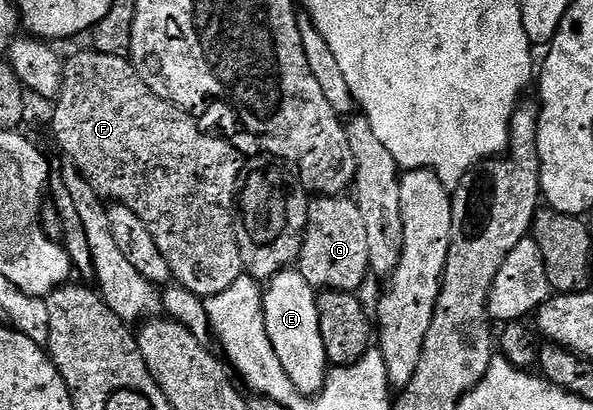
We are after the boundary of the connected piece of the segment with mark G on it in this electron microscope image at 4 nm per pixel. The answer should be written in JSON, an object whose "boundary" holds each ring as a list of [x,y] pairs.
{"boundary":[[[317,196],[310,201],[307,228],[303,236],[303,248],[295,263],[300,270],[303,280],[311,284],[314,290],[360,291],[365,277],[370,277],[369,253],[367,252],[367,224],[363,224],[363,216],[359,212],[356,201],[349,196]]]}

